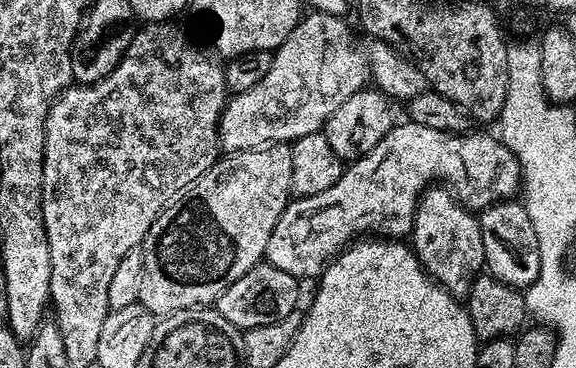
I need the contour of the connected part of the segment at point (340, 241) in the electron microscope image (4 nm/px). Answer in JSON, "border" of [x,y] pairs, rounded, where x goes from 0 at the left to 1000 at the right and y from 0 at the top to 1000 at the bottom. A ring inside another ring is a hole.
{"border":[[[715,326],[703,337],[686,337],[646,410],[602,446],[569,519],[505,543],[465,649],[460,707],[509,753],[550,755],[618,639],[703,647],[703,633],[707,641],[717,625],[727,535],[755,497],[778,508],[818,573],[845,568],[901,522],[906,457],[892,413],[863,370],[818,356],[773,361]]]}

